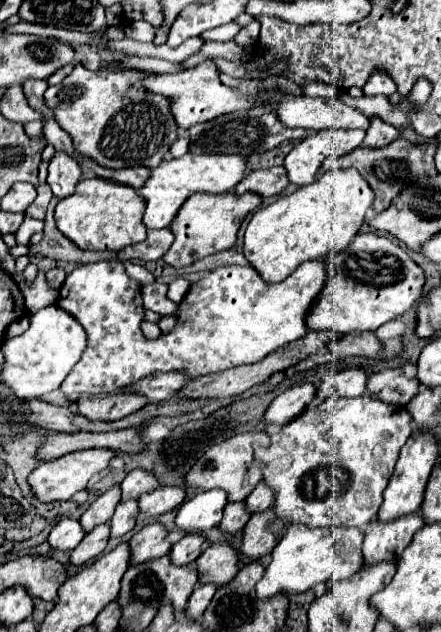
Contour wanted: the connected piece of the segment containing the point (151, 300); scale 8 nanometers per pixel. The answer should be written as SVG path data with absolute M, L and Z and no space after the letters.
M152 282L142 286L142 296L144 296L144 306L156 314L172 314L176 316L176 304L170 304L166 300L166 292L168 292L168 284L164 282Z

